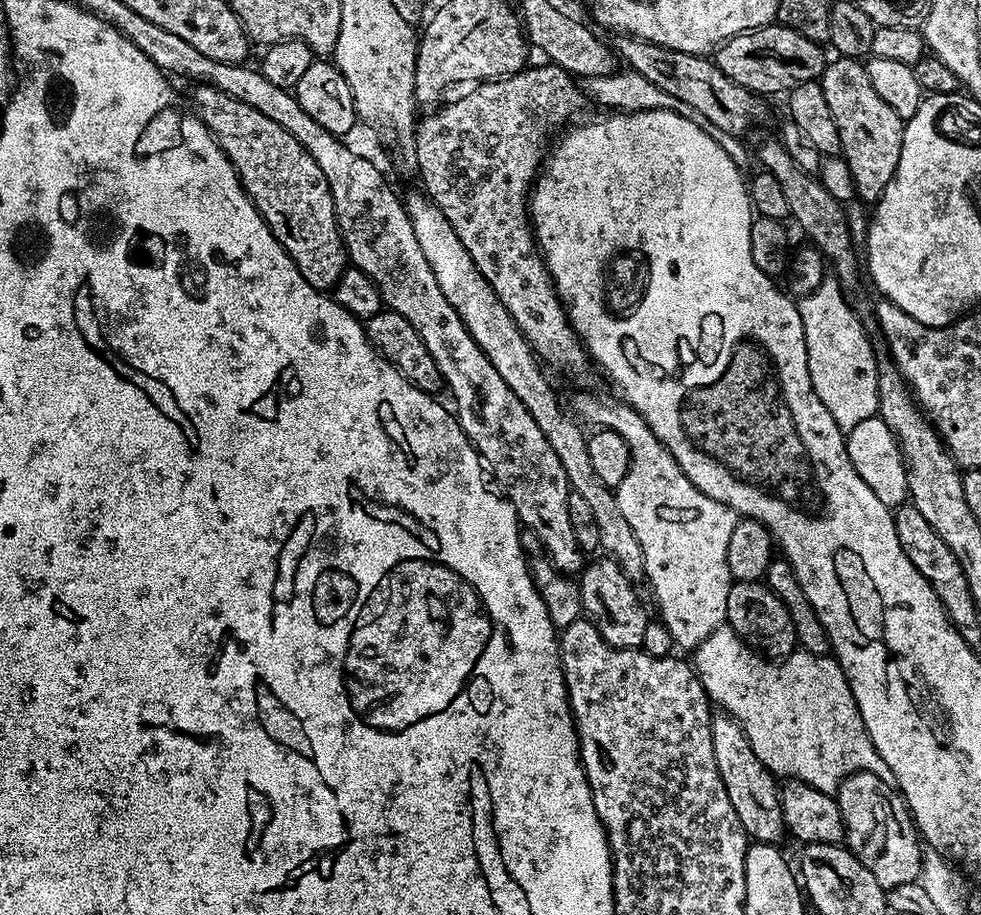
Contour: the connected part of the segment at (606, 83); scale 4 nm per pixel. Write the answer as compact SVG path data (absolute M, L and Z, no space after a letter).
M626 70L625 73L615 72L608 75L594 75L585 76L579 81L579 88L589 98L594 98L598 103L608 106L610 110L618 112L649 112L652 109L660 109L662 111L676 112L679 116L684 116L688 120L694 122L699 129L706 134L709 134L710 138L713 138L714 142L718 142L720 146L728 154L734 163L741 168L747 167L748 152L745 146L740 142L739 137L732 135L720 128L717 128L715 124L712 124L705 118L703 114L698 114L694 111L692 106L680 102L674 96L670 96L660 88L654 86L654 84L648 82L646 78L637 72Z

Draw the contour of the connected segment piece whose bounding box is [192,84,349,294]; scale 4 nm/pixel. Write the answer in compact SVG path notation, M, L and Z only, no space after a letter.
M196 84L193 89L195 115L220 143L244 193L268 223L274 238L288 252L292 263L298 265L302 278L321 294L335 289L349 258L336 224L334 198L318 162L314 162L294 134L286 134L278 122L270 122L270 118L258 114L254 106L246 106L246 102L238 102L238 98L230 98L208 84Z

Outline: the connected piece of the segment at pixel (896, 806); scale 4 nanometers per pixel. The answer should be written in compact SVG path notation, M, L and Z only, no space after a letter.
M855 772L840 783L835 797L844 820L847 847L860 859L862 866L878 878L880 885L887 890L919 881L924 861L922 836L899 791L885 777L872 772Z

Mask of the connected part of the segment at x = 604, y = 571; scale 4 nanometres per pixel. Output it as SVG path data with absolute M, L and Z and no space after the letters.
M599 558L587 565L579 573L578 583L580 585L580 597L584 603L584 612L589 617L594 618L596 629L600 631L600 636L610 646L615 648L643 648L643 638L646 635L646 628L650 625L648 612L640 605L640 596L635 592L633 581L626 578L626 574L618 567L613 560Z

